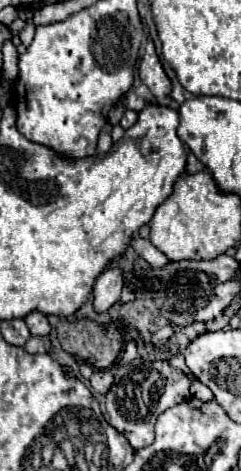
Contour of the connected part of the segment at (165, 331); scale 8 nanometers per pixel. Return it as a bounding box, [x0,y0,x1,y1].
[150,324,174,346]

